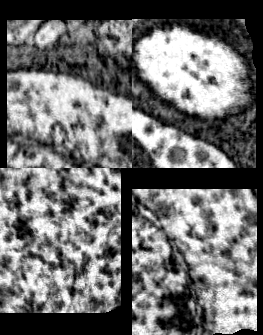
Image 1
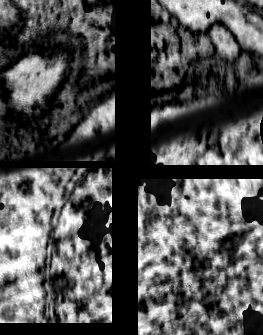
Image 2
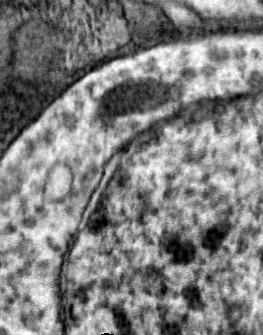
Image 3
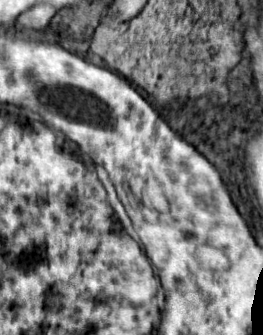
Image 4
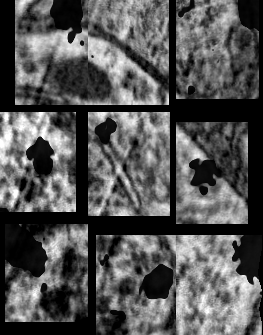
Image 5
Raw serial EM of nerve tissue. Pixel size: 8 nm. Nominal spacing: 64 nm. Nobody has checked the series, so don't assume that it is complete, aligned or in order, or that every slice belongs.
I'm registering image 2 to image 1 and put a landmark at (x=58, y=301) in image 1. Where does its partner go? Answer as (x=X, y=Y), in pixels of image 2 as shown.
(x=211, y=317)

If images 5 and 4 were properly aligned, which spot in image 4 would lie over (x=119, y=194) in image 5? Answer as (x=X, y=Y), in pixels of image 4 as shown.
(x=111, y=221)

